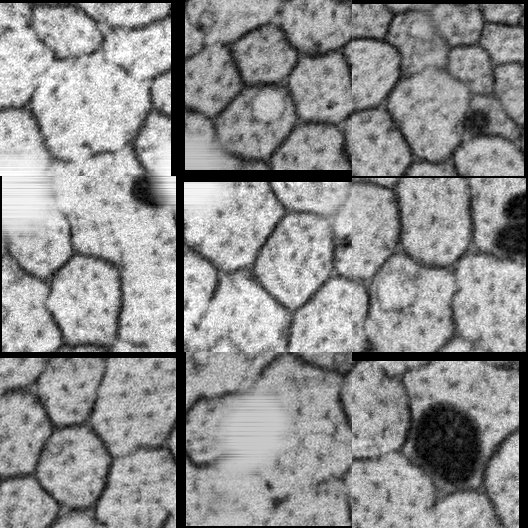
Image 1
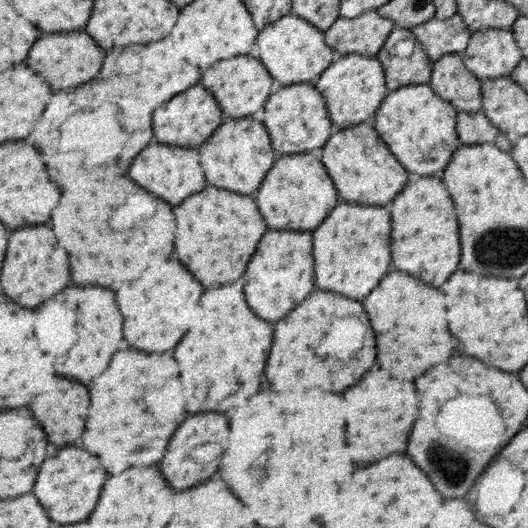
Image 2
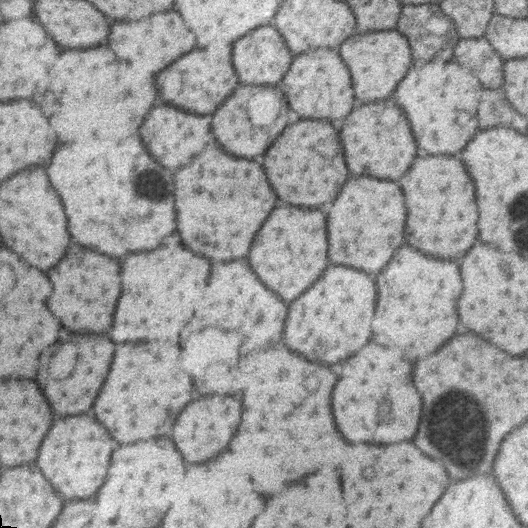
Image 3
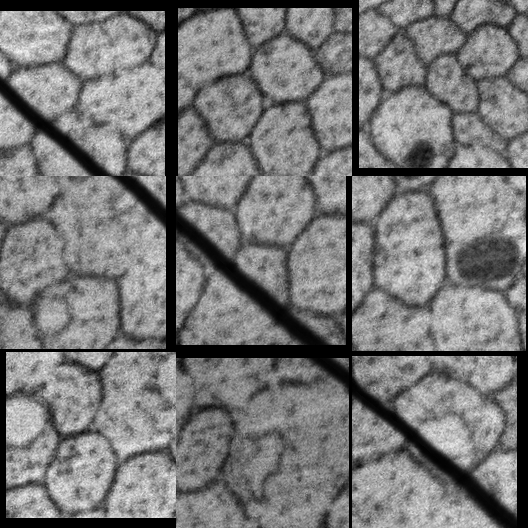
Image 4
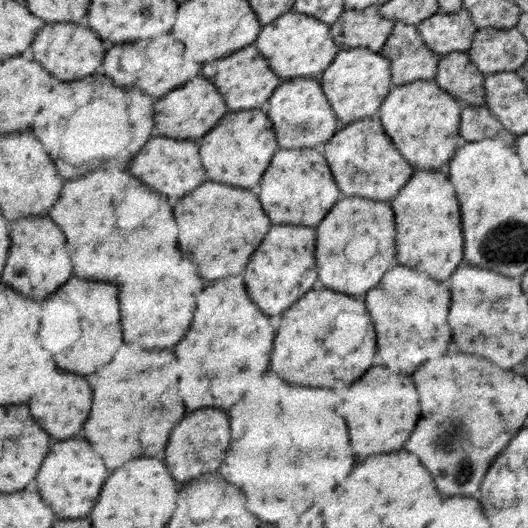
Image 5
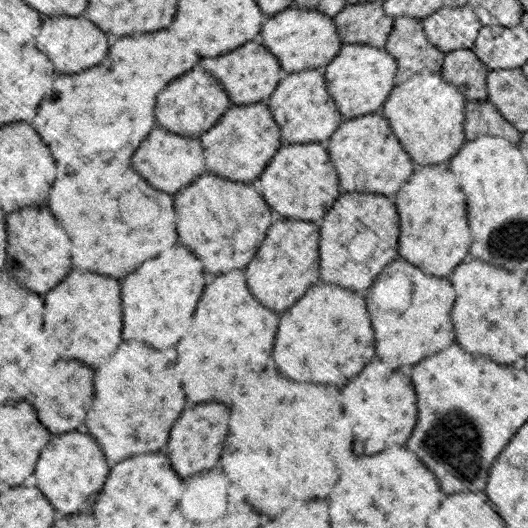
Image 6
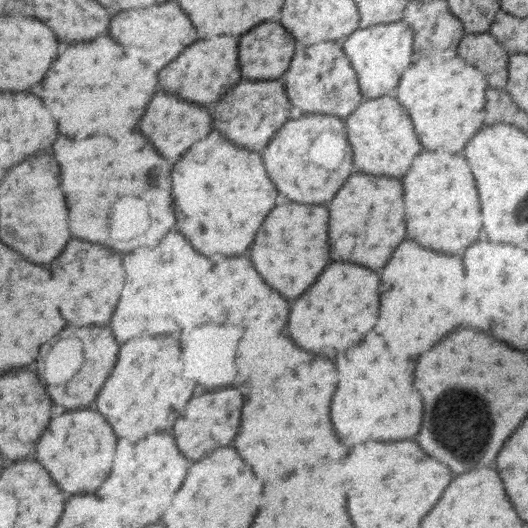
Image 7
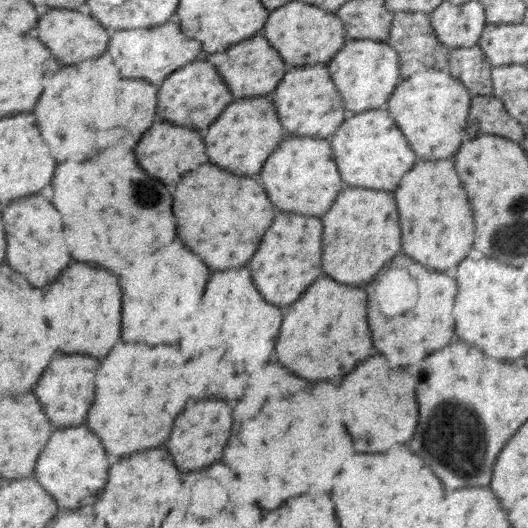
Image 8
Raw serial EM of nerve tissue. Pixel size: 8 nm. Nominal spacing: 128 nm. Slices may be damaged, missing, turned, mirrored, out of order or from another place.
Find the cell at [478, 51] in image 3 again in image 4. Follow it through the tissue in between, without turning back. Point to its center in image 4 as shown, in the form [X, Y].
[446, 78]

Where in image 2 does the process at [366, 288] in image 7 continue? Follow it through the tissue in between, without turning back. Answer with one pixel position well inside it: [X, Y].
[293, 359]

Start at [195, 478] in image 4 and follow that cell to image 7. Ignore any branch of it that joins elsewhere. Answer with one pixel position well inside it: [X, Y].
[213, 422]

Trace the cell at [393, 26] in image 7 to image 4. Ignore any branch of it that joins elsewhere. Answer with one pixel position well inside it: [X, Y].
[344, 108]

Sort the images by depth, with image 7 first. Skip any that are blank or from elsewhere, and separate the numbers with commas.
7, 3, 1, 8, 6, 5, 2, 4

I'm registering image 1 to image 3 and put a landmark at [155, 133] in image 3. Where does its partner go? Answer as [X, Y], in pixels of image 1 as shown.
[150, 136]

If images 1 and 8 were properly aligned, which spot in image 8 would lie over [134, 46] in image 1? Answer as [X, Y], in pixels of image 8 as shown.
[139, 43]

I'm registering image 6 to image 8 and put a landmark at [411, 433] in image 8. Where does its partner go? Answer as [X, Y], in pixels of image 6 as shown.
[411, 433]

